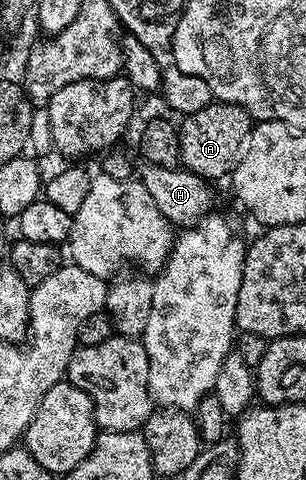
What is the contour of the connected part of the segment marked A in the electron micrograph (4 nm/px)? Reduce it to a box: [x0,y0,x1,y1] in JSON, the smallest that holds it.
[178,101,254,181]

